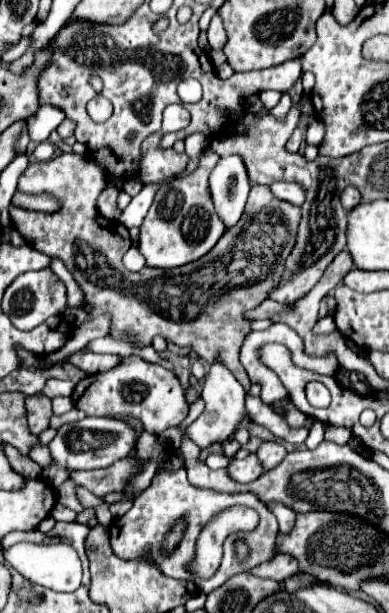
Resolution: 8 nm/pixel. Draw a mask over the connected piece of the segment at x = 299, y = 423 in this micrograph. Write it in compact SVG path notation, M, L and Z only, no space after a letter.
M289 397L287 399L281 399L279 403L271 403L271 407L277 411L279 417L283 417L287 421L289 427L293 429L299 429L299 427L305 427L305 429L311 429L313 425L313 419L309 415L303 415L291 401Z

